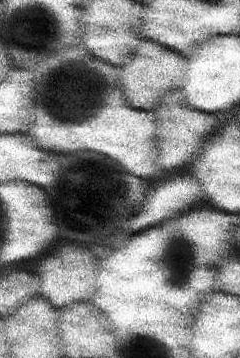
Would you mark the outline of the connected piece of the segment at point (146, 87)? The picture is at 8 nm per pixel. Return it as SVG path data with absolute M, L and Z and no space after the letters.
M145 37L133 53L134 57L129 62L129 75L125 75L125 83L129 83L129 95L133 95L133 103L137 103L137 107L157 107L157 95L161 95L161 91L184 89L187 59L182 53Z

